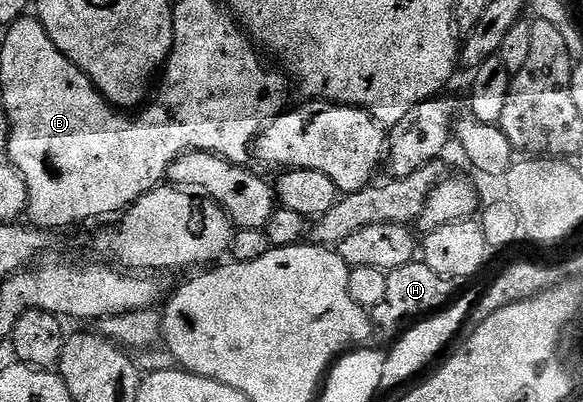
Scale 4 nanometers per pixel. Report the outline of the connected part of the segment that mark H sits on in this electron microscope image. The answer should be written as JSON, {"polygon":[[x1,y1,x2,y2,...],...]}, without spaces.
{"polygon":[[421,260,409,262,389,271,386,279,388,280,386,294,382,302,376,304,376,308,372,311,373,333,380,341,386,342,385,344,401,338,407,330,411,330,421,320,438,314,455,297,455,283,432,272,432,268,428,268,428,264]]}

